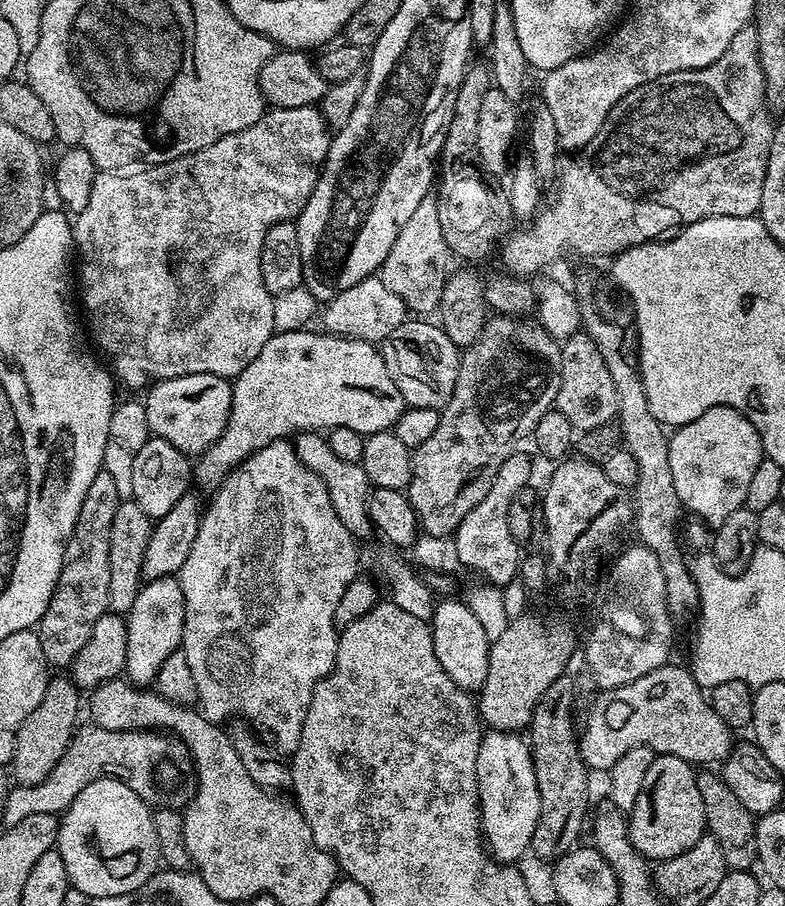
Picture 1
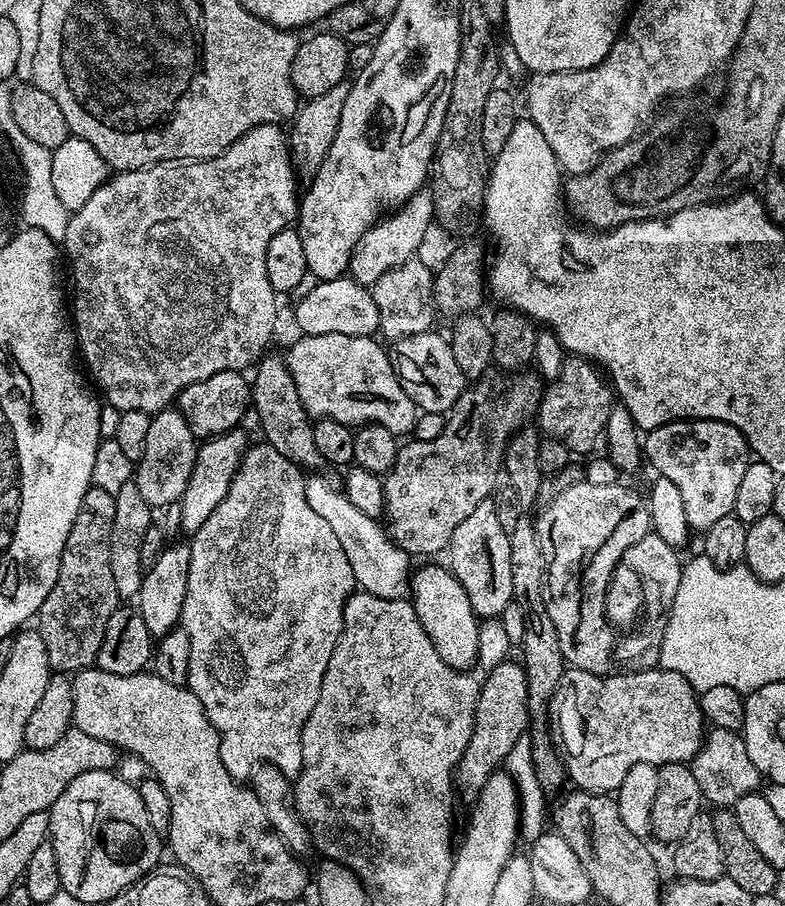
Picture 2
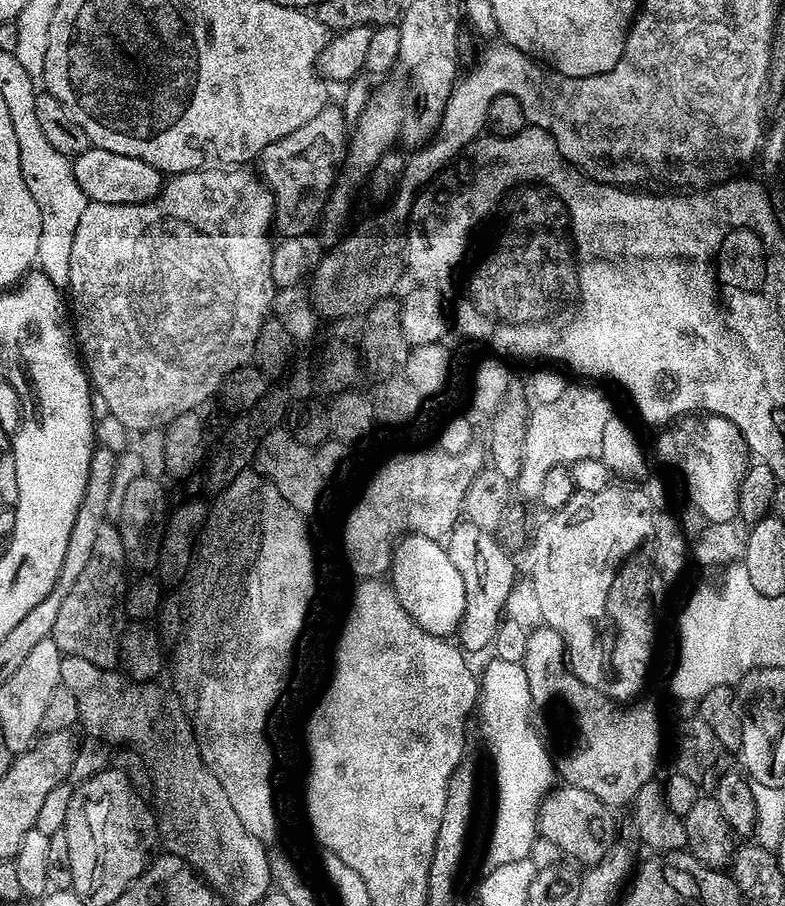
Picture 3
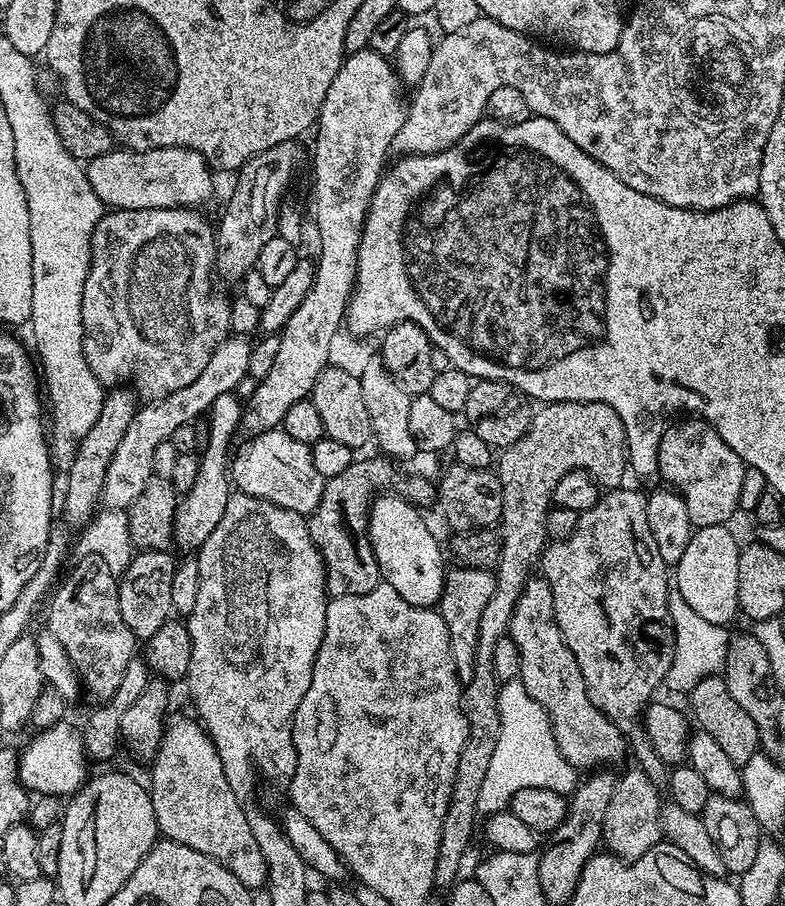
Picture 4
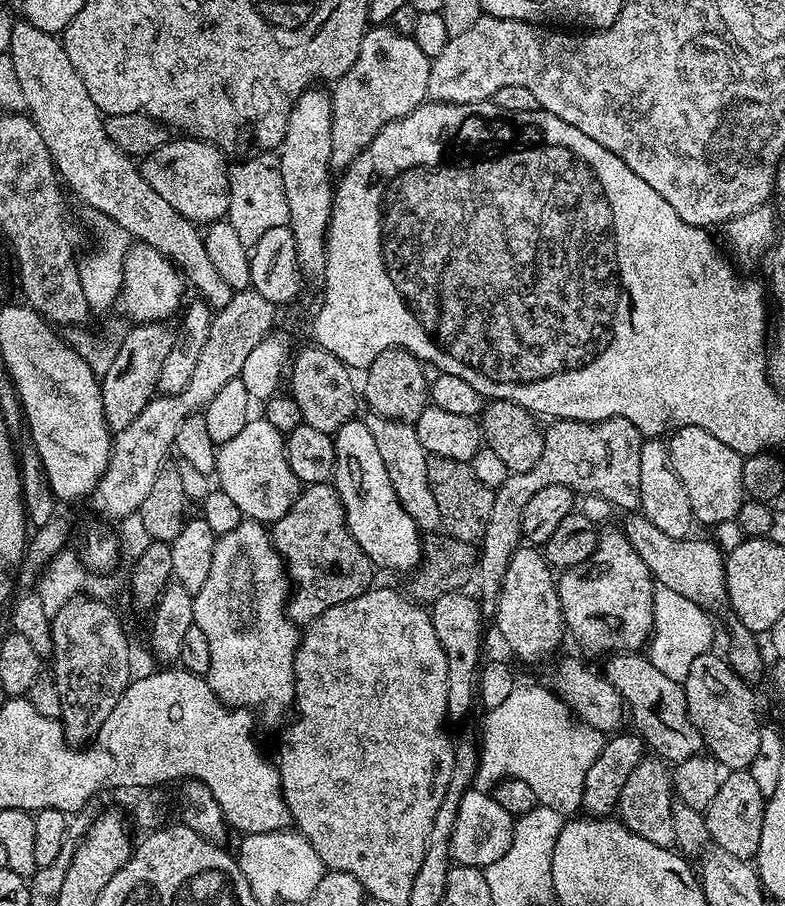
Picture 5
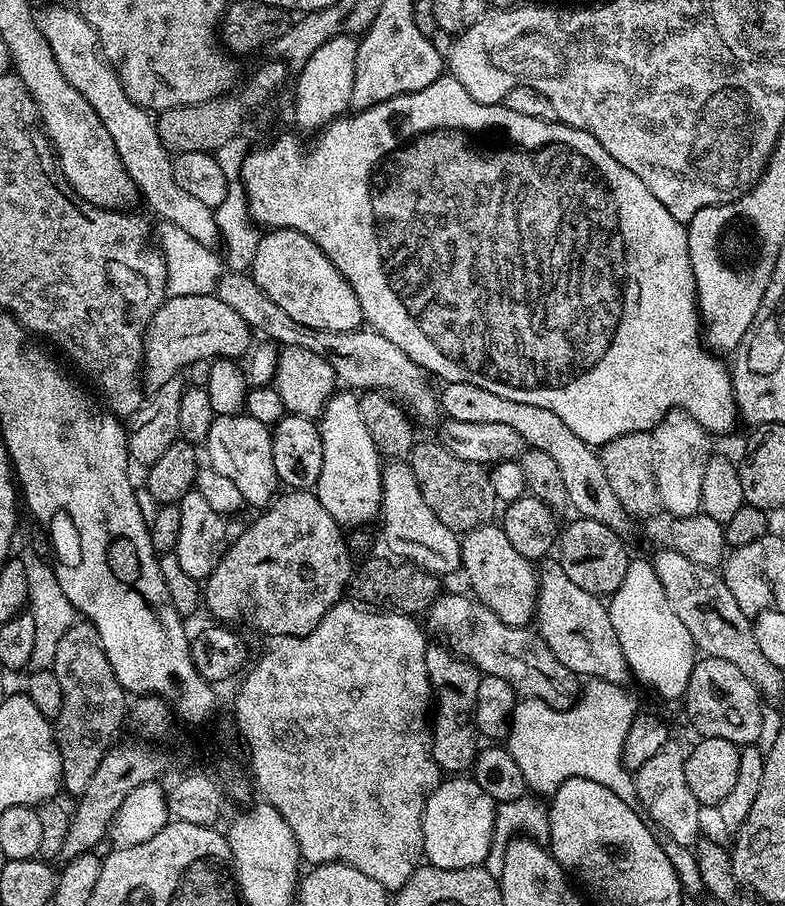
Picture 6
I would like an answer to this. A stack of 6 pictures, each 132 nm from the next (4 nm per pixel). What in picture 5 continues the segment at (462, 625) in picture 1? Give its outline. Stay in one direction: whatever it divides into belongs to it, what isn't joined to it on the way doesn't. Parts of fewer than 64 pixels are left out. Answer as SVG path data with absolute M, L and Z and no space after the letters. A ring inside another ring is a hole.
M354 418L335 432L334 439L331 483L344 507L348 532L377 569L411 573L421 561L422 533L410 514L402 510L402 502L398 502L398 494L394 494L394 486L390 486L390 474L386 474L386 462L382 462L382 454L370 430L363 419Z

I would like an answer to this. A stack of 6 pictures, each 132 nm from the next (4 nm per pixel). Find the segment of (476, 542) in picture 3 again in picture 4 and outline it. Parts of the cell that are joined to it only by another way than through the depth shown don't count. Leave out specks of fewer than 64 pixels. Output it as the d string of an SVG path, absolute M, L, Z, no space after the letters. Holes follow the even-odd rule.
M455 567L447 569L438 611L442 622L446 622L446 630L450 630L450 654L454 654L460 683L465 685L470 682L470 674L474 674L474 654L478 654L478 622L490 598L494 598L496 577L487 568Z

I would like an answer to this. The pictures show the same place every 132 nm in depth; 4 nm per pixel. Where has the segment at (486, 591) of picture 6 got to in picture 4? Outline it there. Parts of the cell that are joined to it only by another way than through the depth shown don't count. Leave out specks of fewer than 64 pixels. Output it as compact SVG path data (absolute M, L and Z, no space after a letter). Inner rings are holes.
M533 575L525 582L524 593L518 598L514 614L508 623L508 635L511 636L514 646L518 646L518 658L522 658L518 678L526 686L530 698L534 698L534 702L538 702L538 706L546 710L554 742L558 744L562 758L566 758L566 762L570 762L570 766L577 770L600 770L605 766L616 766L612 764L618 763L626 756L626 741L615 726L590 702L586 694L586 682L582 682L582 670L578 670L578 662L574 654L570 654L562 638L562 630L558 630L558 622L554 618L554 594L550 590L550 582L546 582L543 575Z

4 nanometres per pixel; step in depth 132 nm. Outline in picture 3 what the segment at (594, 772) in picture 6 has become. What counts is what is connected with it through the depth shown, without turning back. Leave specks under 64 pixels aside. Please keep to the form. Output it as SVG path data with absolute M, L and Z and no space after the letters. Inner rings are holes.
M495 658L489 660L479 681L478 716L480 712L484 736L492 747L492 764L496 767L496 809L492 812L492 825L488 828L488 841L480 860L484 870L523 860L529 855L531 842L538 835L534 806L552 791L558 780L553 753L534 723L530 682L526 682L524 665Z

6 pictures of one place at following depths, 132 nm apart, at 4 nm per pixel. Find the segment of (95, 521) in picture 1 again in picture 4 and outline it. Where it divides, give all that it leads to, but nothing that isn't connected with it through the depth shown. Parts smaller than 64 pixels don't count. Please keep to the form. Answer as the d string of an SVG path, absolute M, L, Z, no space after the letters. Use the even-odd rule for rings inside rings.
M97 556L86 557L76 565L68 577L63 577L64 585L62 580L47 601L46 631L62 642L62 650L66 650L72 669L80 677L83 691L89 692L94 701L105 702L118 690L126 666L137 655L138 639L126 626L119 610L117 573L110 571L107 562Z

